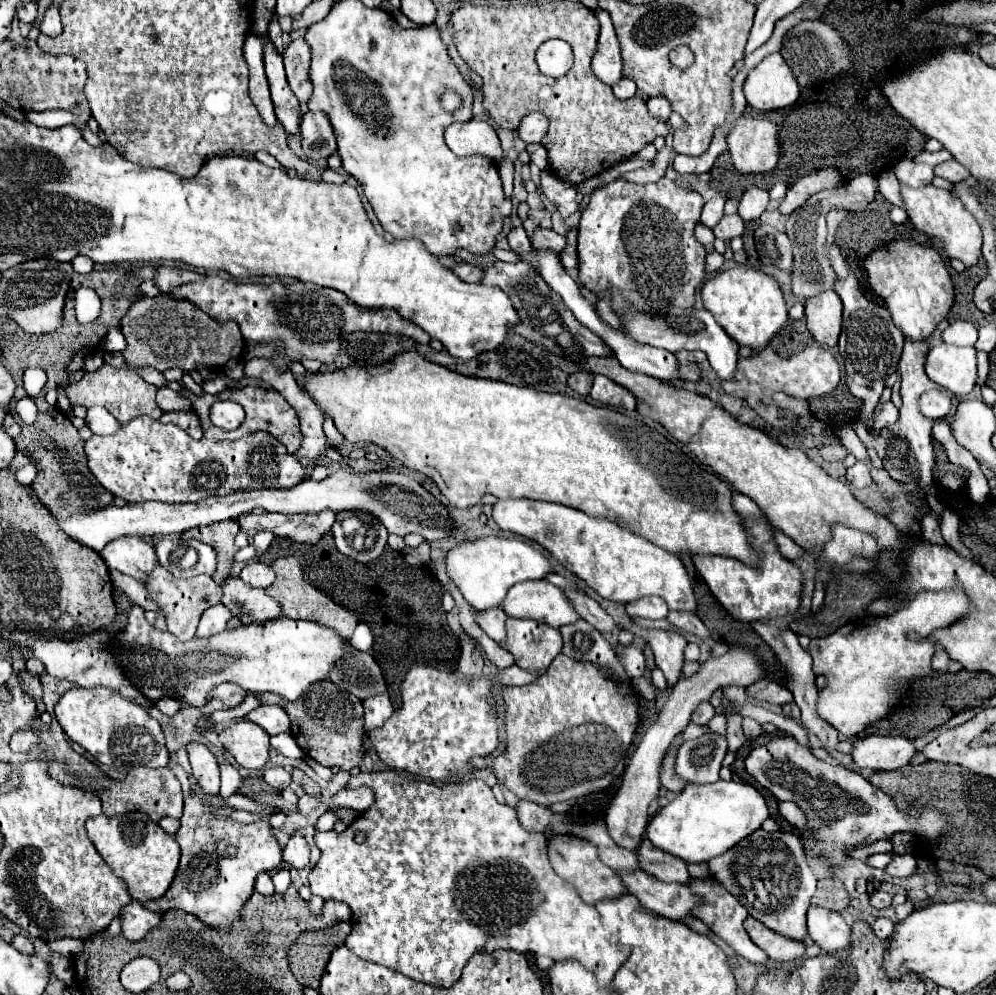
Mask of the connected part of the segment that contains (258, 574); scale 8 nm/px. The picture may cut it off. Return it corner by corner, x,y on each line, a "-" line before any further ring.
250,561
250,563
240,571
240,579
242,579
244,583
252,585
252,587
266,589
268,585
274,583
276,575
274,575
274,571
272,571
268,565
264,565
264,563
260,563
260,561

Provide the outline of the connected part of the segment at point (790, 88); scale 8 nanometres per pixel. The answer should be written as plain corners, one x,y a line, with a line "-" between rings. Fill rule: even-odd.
772,53
748,73
744,95
750,107
758,111
774,111
794,105
800,97
800,87
782,55

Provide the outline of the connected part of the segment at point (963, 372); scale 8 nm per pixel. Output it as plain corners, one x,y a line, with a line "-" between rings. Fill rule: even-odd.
934,345
926,357
926,373
954,395
968,395
978,379
976,349
956,345

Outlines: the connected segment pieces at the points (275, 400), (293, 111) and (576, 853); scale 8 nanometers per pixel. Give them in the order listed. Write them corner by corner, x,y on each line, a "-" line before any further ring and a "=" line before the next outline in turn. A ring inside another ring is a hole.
186,387
180,389
180,395
186,397
190,403
192,403
192,411
200,417
200,425
204,429
204,437
206,439
240,439
244,437
244,433
254,433
254,431
266,431
270,433
272,437
280,439
280,443
288,449
288,453
294,453
296,449
300,449
300,441
302,441
302,433
300,433
300,427
298,427
298,417
296,417
296,411
284,401
284,397
280,397
280,393
272,391
272,389
264,389
264,387
244,387
244,389
226,389
222,393
216,393
216,395
208,395
208,393
202,393
202,395
194,395
192,391
188,391
-
224,399
230,399
230,401
236,401
244,407
246,411
246,419
244,423
234,429
234,431
224,431
216,425
212,425
212,421
208,419
208,411
210,411
210,405
214,401
224,401
=
264,35
264,67
266,67
266,77
270,83
270,93
272,93
272,103
278,121
284,125
288,133
298,133
300,131
300,101
292,93
284,65
282,65
282,55
276,51
276,47
270,43
270,39
=
556,835
548,841
548,857
550,857
550,865
554,867
554,871
562,879
572,883
588,905
594,905
596,901
602,901
602,899
620,897
626,893
626,887
620,881
620,877
598,859
596,847
588,845
588,841
584,839
578,839
572,835

